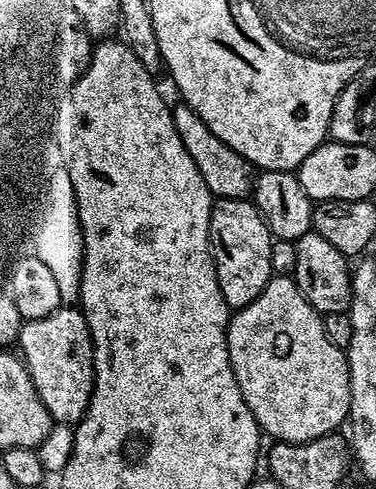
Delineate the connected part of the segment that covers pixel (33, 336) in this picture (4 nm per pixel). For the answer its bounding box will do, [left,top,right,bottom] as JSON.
[17,308,95,424]

